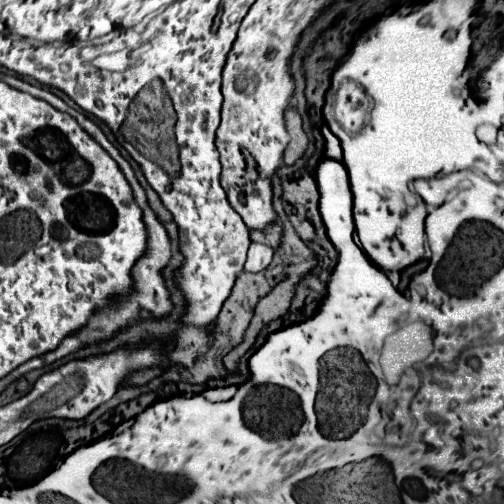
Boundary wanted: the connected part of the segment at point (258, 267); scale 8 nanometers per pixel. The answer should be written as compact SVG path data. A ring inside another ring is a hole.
M252 242L244 264L244 270L257 273L268 267L272 261L274 249L257 242Z

